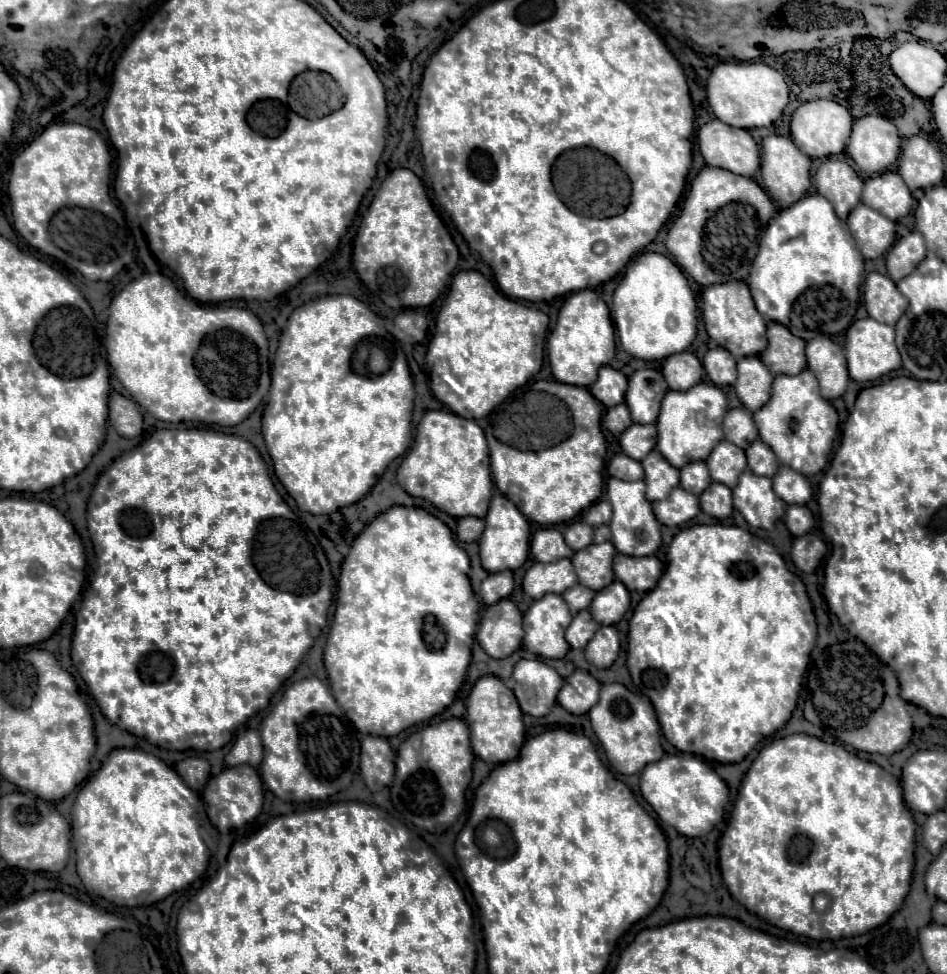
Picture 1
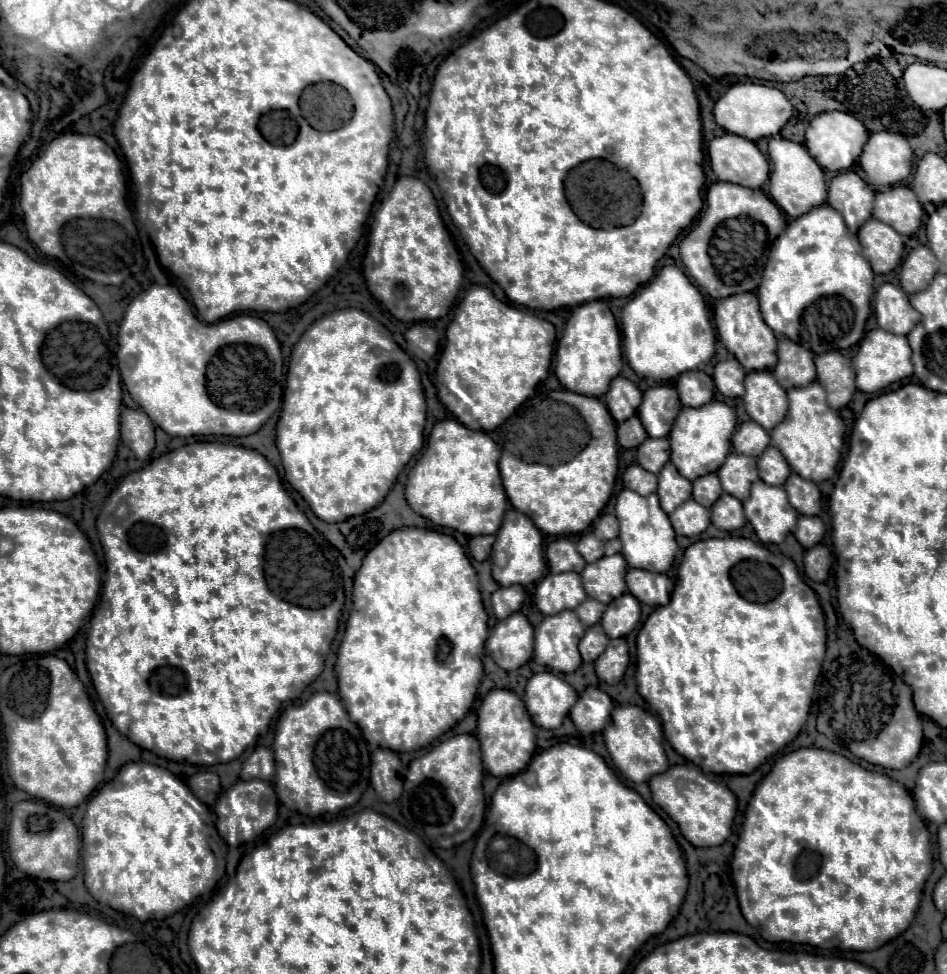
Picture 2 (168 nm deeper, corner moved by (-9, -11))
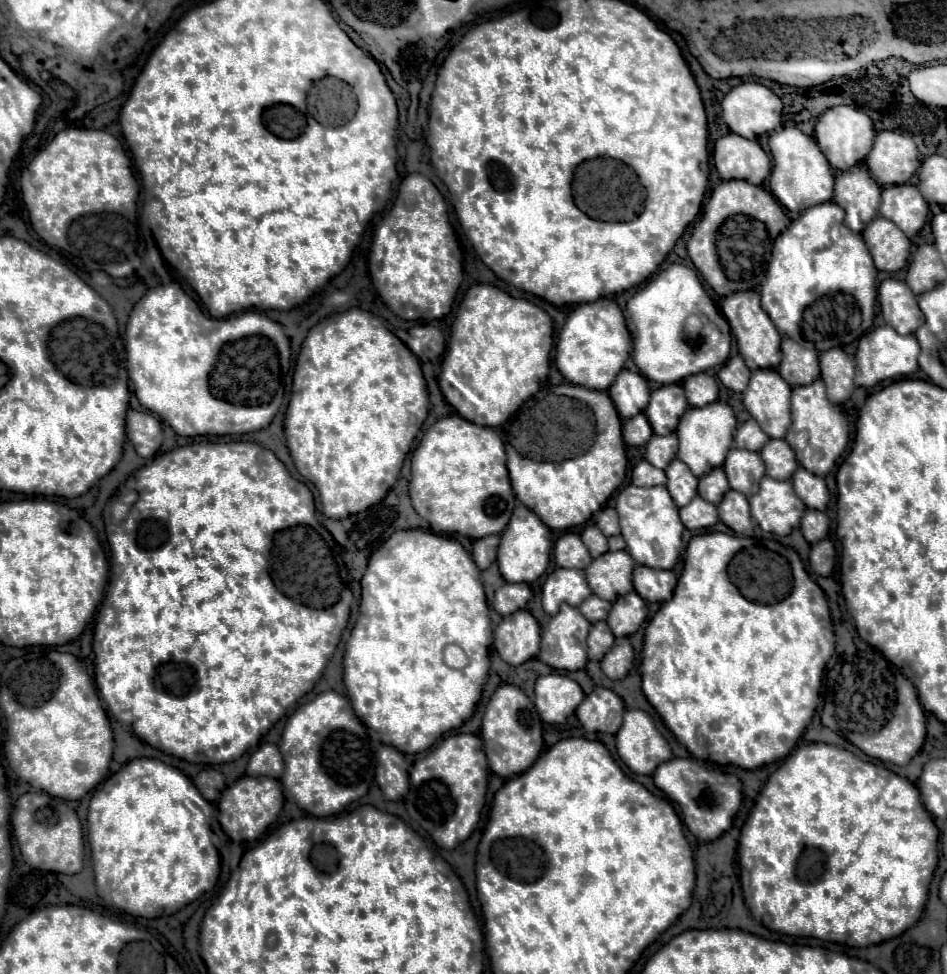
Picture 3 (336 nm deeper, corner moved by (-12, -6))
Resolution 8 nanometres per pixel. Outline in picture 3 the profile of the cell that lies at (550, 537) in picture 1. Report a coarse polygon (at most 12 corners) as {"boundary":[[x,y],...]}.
{"boundary":[[575,533],[559,537],[557,567],[585,569],[593,559]]}

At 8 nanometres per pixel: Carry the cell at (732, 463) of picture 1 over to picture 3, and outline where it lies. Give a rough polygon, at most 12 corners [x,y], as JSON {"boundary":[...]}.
{"boundary":[[729,451],[723,469],[731,489],[757,493],[765,475],[759,453]]}

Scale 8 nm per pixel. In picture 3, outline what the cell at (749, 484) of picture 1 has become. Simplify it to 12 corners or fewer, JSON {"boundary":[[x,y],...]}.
{"boundary":[[763,477],[751,517],[767,533],[789,535],[805,503],[791,481]]}

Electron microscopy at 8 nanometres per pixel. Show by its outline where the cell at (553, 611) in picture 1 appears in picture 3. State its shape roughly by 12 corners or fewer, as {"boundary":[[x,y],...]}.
{"boundary":[[561,605],[541,633],[539,661],[557,671],[587,663],[591,623]]}

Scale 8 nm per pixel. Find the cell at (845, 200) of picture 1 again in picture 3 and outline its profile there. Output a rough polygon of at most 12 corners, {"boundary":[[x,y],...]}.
{"boundary":[[863,167],[835,179],[833,201],[859,233],[877,217],[881,187]]}

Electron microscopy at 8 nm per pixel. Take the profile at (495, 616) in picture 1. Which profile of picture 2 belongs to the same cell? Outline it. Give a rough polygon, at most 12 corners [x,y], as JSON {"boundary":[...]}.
{"boundary":[[524,614],[500,620],[486,652],[504,670],[532,658],[534,630]]}

